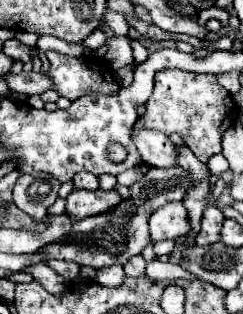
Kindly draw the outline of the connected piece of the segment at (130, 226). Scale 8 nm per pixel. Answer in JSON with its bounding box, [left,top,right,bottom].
[40,166,192,270]

